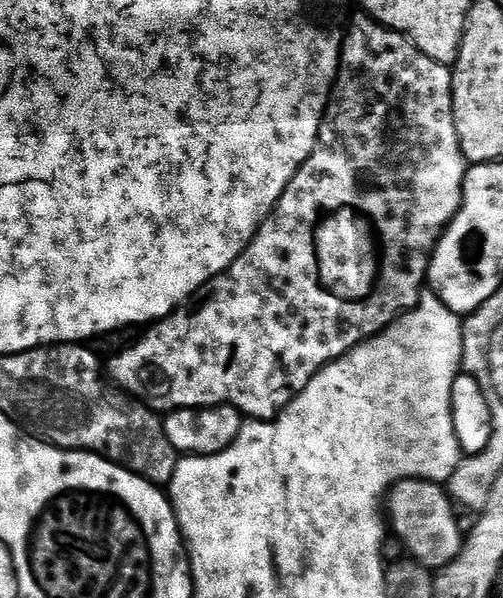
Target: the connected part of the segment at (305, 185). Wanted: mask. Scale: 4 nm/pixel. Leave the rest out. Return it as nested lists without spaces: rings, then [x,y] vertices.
[[[360,16],[353,26],[351,23],[347,27],[344,46],[340,49],[340,68],[336,82],[332,85],[328,107],[324,109],[324,119],[320,121],[320,131],[316,133],[316,145],[308,153],[308,159],[297,168],[296,174],[288,181],[288,187],[263,215],[248,245],[233,260],[229,270],[210,279],[172,313],[151,323],[143,331],[145,334],[133,346],[118,351],[108,362],[107,377],[123,393],[160,412],[169,408],[199,408],[227,404],[235,406],[241,415],[249,419],[271,419],[289,401],[293,392],[304,389],[304,385],[320,367],[327,366],[333,358],[347,354],[365,338],[379,334],[384,327],[392,325],[397,316],[416,305],[426,282],[428,259],[436,247],[436,241],[460,209],[460,194],[464,190],[465,173],[466,163],[460,151],[458,132],[454,128],[452,115],[451,69],[443,62],[430,60],[430,56],[423,54],[405,35],[380,25],[370,17]]]

